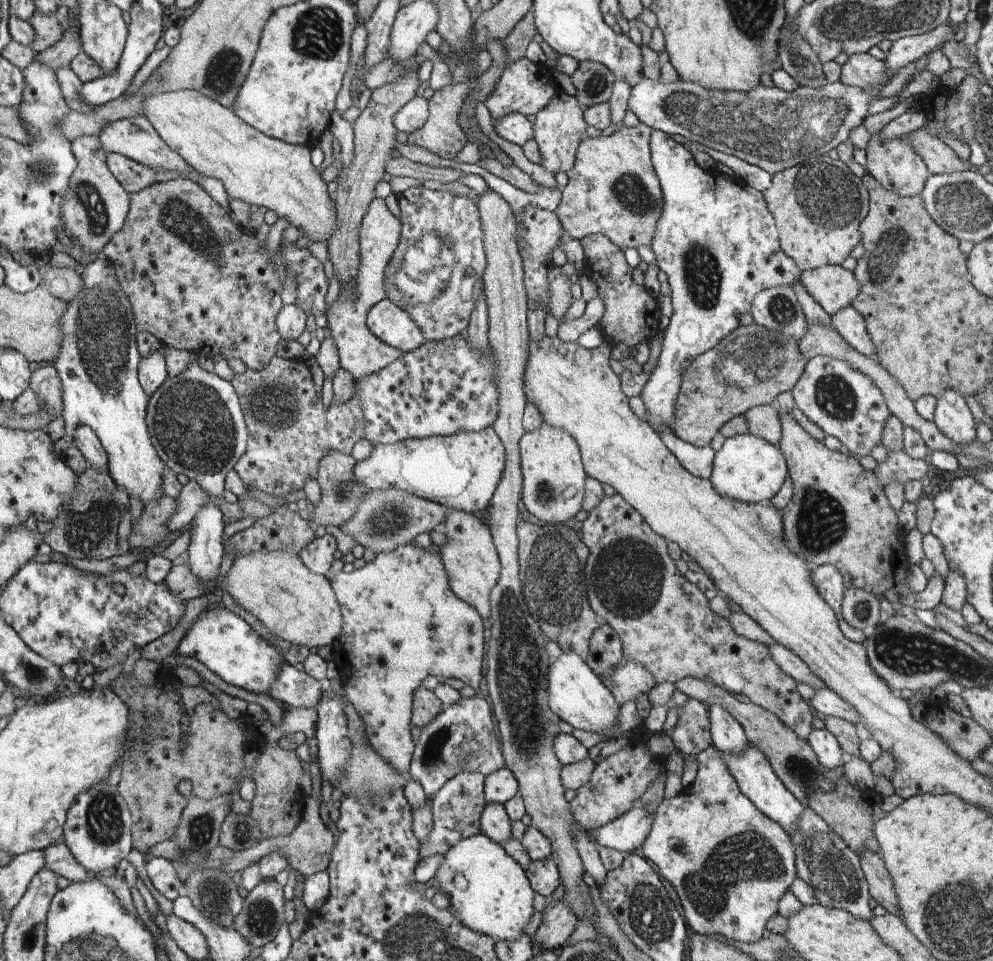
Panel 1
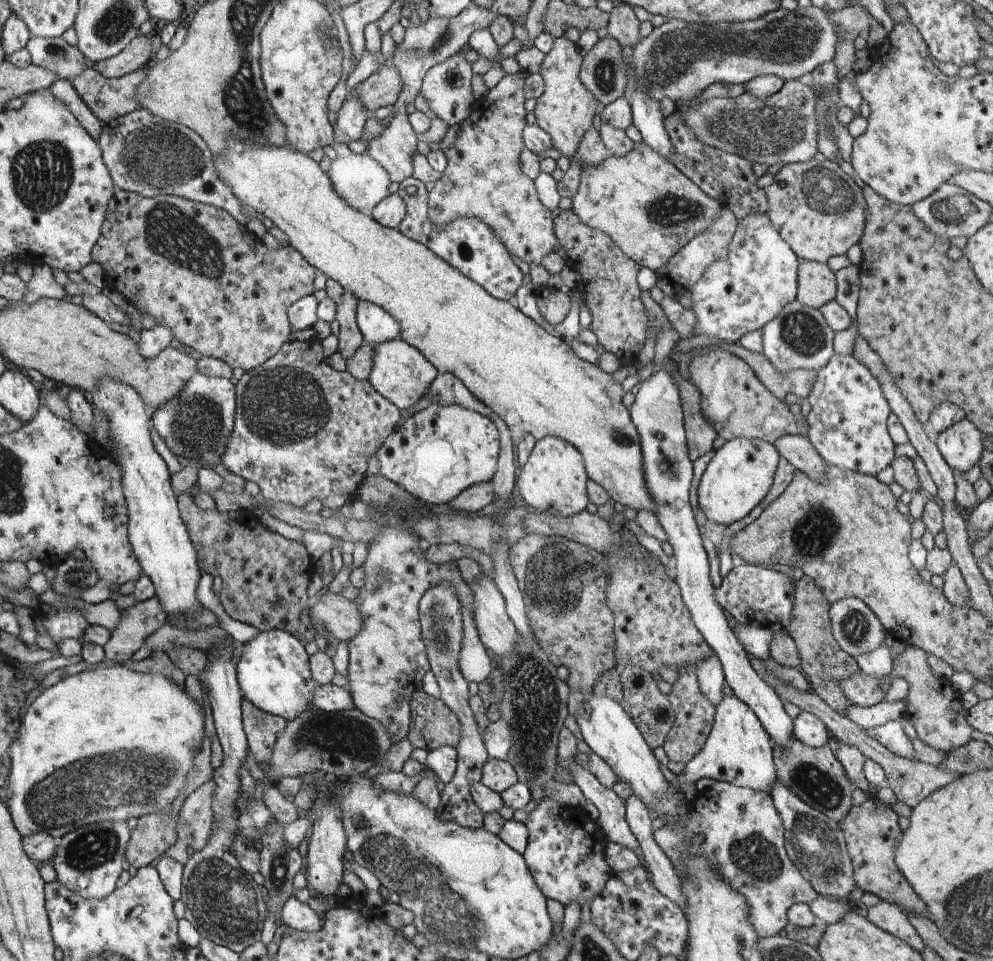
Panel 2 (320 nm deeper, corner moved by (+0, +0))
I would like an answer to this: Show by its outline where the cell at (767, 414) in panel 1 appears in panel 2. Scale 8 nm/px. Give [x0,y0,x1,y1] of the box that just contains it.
[773,436,827,482]

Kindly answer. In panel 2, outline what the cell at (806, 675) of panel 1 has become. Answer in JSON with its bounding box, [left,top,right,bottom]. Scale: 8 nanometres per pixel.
[840,671,886,707]

